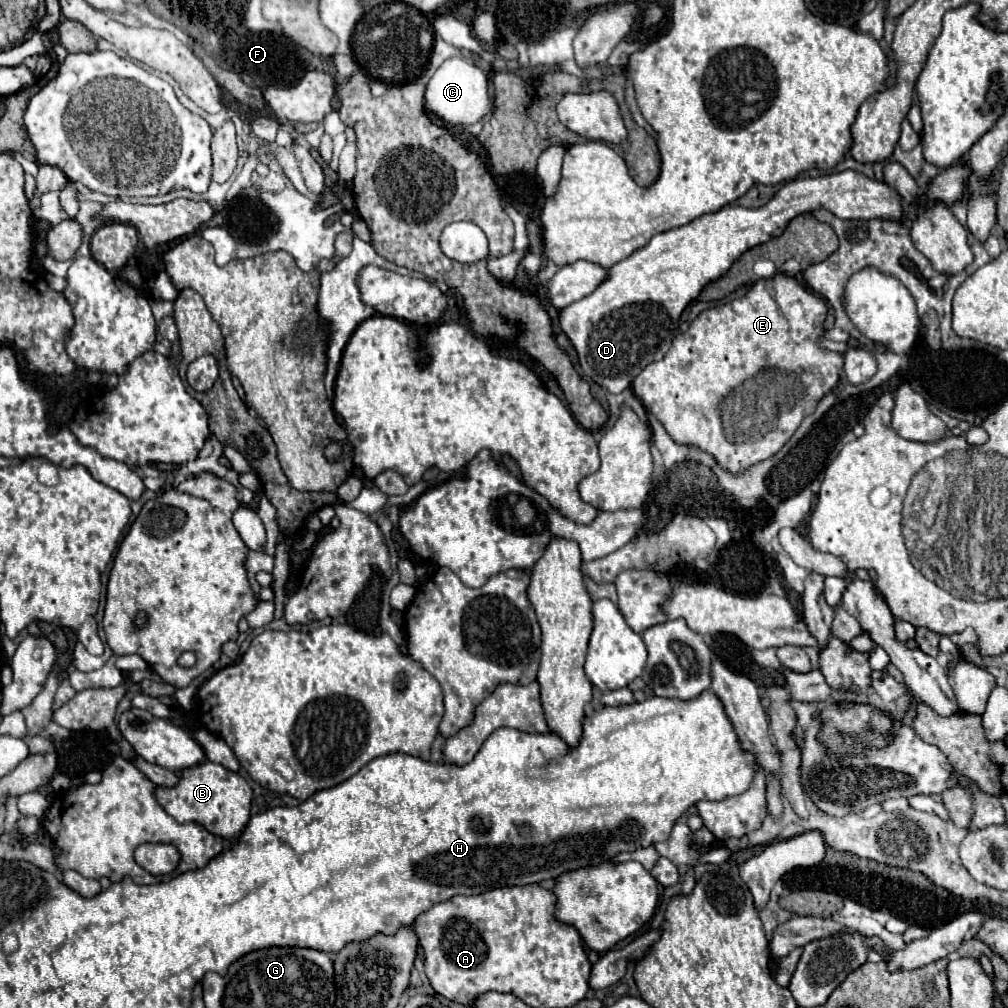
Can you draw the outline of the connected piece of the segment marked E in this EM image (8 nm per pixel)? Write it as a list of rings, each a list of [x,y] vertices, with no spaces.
[[[778,273],[772,279],[760,279],[746,297],[702,311],[688,331],[674,337],[662,361],[654,361],[642,369],[632,383],[632,391],[678,445],[698,445],[698,449],[710,453],[728,473],[744,473],[750,465],[776,455],[802,419],[838,383],[836,365],[842,365],[842,353],[826,351],[818,345],[818,337],[824,333],[822,323],[826,311],[828,307],[820,295],[804,289],[788,275]]]

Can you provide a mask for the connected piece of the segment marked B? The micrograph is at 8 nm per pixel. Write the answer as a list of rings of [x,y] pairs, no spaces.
[[[202,761],[202,765],[178,771],[178,783],[174,787],[158,785],[154,795],[160,807],[168,815],[176,817],[176,821],[200,823],[206,831],[222,839],[238,839],[250,821],[250,803],[252,803],[250,785],[238,773],[212,761]]]

